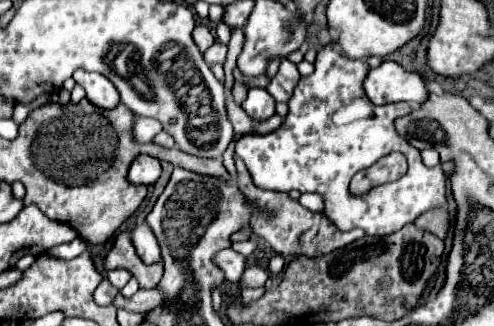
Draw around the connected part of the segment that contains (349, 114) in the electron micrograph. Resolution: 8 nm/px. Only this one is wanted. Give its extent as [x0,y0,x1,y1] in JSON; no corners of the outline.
[235,45,447,237]

